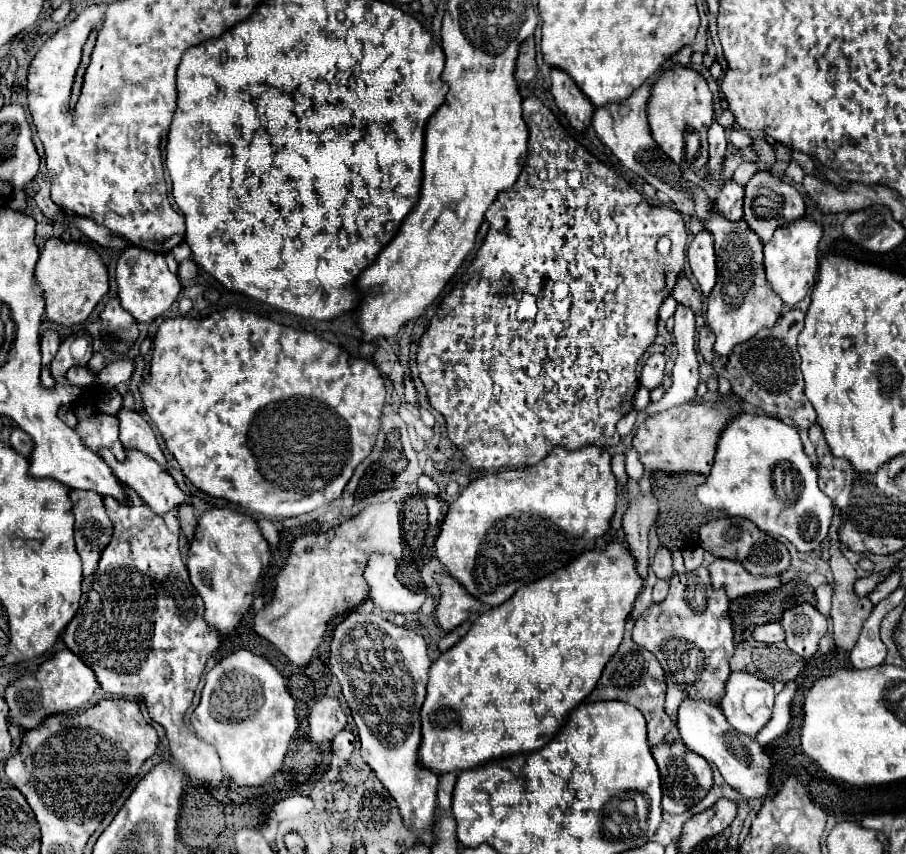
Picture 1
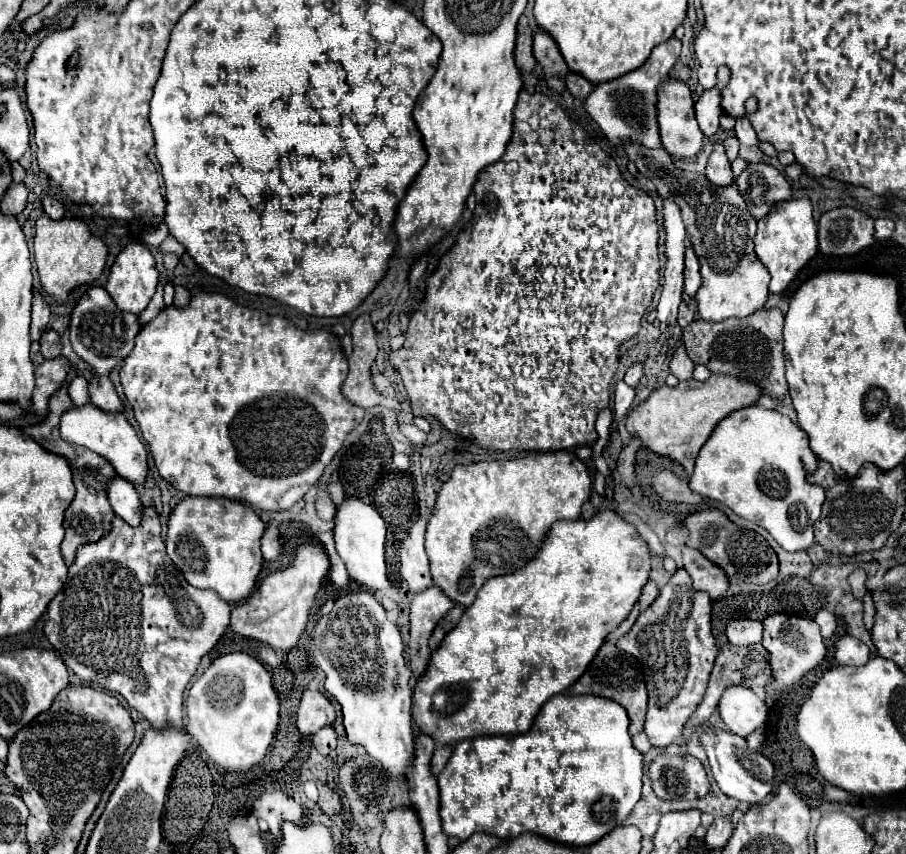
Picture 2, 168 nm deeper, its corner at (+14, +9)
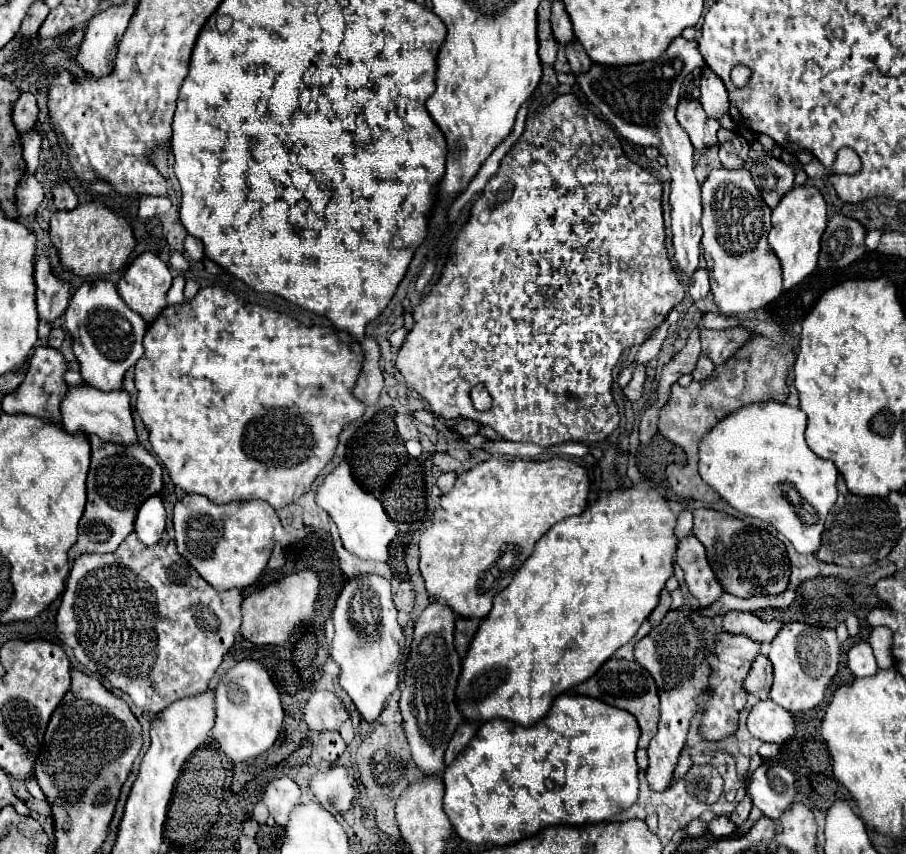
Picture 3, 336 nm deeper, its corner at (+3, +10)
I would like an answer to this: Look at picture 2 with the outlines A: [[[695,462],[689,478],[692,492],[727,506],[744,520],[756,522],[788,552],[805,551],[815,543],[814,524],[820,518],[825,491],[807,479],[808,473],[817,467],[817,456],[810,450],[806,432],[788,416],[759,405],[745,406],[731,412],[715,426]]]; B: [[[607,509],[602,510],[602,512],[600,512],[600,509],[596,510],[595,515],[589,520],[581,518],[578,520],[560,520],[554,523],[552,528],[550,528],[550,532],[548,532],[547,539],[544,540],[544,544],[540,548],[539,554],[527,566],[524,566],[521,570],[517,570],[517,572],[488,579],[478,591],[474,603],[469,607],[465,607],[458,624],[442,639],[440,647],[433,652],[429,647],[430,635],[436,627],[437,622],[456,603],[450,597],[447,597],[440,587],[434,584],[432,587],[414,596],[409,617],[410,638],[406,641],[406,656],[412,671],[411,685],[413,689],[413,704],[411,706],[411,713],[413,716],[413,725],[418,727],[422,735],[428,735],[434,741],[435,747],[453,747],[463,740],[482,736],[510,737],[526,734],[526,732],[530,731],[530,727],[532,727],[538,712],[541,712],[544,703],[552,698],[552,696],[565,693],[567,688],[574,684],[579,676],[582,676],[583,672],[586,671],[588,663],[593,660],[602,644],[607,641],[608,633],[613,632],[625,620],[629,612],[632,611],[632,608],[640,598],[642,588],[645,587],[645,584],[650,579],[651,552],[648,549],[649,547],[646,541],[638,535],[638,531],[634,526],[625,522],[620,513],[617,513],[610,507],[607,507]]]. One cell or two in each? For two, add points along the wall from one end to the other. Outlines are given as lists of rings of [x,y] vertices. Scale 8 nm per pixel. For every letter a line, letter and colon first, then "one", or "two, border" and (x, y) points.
A: one
B: two, border (432, 652), (427, 666), (412, 686)

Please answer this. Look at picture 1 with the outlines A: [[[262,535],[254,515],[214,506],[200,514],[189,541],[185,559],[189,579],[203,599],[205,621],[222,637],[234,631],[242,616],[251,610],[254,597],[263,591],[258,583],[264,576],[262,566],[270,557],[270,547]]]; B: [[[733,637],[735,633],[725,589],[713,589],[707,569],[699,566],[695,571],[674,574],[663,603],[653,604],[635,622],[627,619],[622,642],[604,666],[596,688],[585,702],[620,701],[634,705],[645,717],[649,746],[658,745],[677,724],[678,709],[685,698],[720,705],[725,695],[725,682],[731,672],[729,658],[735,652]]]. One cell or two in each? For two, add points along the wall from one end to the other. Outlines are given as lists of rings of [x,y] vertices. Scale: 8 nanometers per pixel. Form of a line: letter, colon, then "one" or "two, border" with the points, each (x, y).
A: one
B: two, border (635, 622), (631, 639), (649, 650), (659, 663), (666, 686), (664, 710), (675, 724)

